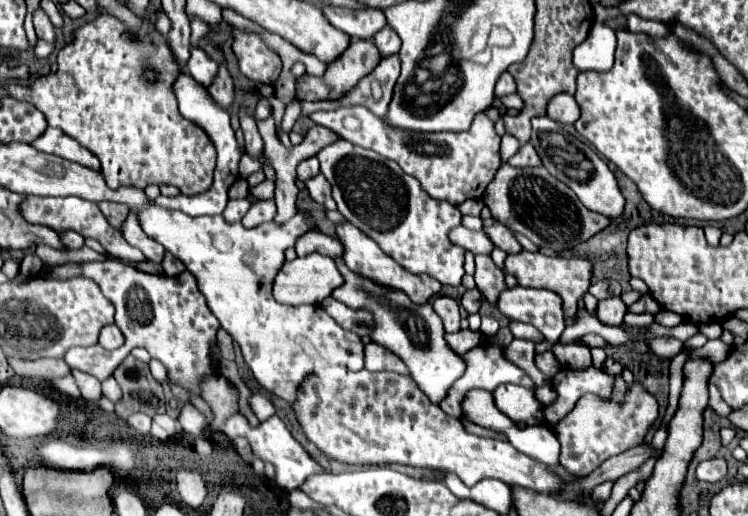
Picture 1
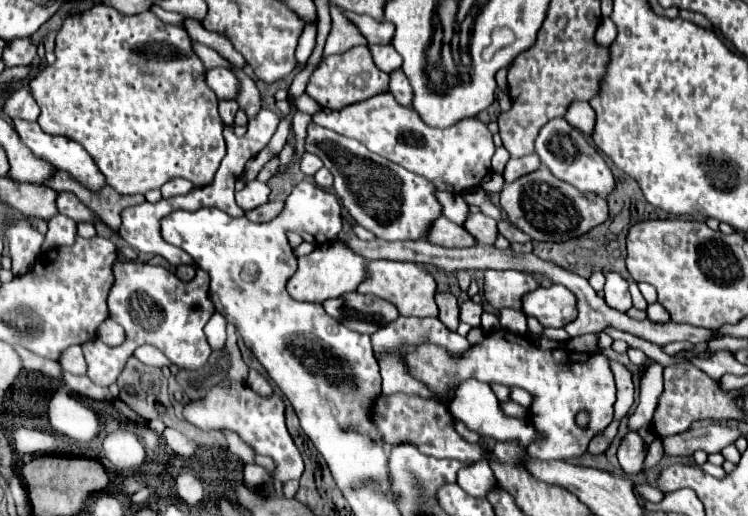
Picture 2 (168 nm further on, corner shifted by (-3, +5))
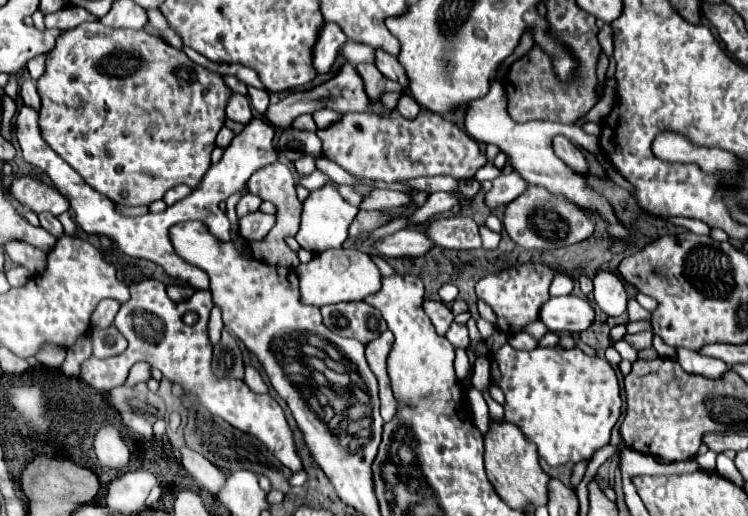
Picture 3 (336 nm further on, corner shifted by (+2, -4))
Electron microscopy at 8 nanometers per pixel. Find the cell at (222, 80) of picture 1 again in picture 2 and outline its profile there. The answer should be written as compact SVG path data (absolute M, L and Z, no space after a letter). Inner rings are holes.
M218 101L218 111L220 111L220 117L222 117L222 121L226 123L226 125L232 125L232 121L234 121L234 115L236 115L236 111L238 111L238 103L236 101Z

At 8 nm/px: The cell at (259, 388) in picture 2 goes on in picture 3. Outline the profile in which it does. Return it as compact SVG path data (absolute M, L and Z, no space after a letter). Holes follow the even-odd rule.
M247 366L247 368L245 368L245 382L247 382L247 386L249 386L253 392L257 392L257 394L265 394L265 392L267 392L267 384L265 384L263 376L261 376L259 370L253 368L253 366Z

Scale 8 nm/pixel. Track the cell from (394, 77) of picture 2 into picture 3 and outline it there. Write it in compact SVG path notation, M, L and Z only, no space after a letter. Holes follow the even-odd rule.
M407 94L401 96L401 100L399 100L399 104L397 104L397 112L399 112L401 116L413 120L413 118L419 114L419 110L421 110L419 104L417 104L411 96L407 96Z

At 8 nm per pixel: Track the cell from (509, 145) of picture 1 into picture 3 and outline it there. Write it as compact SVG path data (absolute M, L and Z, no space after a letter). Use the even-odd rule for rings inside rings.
M487 162L481 170L477 170L477 174L475 174L475 178L479 180L479 182L483 182L483 180L495 180L499 176L499 170L491 164L491 162Z

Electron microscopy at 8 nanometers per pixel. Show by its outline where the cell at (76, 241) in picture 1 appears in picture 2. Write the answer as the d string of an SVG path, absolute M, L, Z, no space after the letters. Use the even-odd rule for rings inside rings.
M56 215L48 221L48 233L44 247L58 247L58 245L70 245L76 239L76 223L66 215Z

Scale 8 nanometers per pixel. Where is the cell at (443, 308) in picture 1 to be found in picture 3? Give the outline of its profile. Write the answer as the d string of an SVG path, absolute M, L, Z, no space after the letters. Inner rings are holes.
M427 300L427 302L423 302L423 310L425 310L425 314L429 316L431 324L435 326L435 332L437 332L439 336L443 336L443 334L447 332L447 328L451 326L451 322L453 322L453 314L451 314L449 306L443 304L443 302Z

